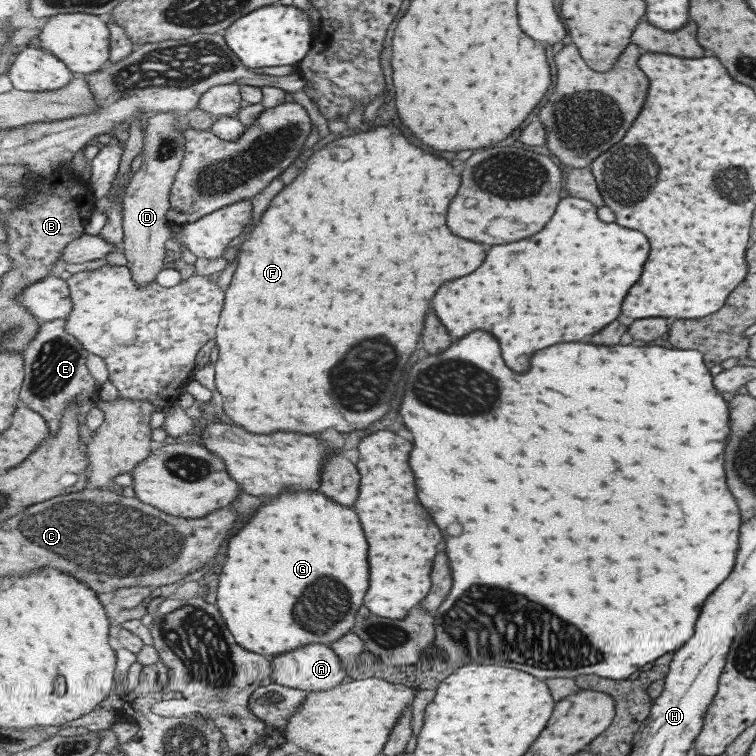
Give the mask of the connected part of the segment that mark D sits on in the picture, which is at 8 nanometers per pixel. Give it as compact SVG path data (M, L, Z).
M163 111L150 114L146 134L144 135L144 150L141 154L141 167L134 174L130 185L126 188L124 198L124 242L122 252L127 258L127 266L134 273L137 285L151 285L157 274L165 268L170 260L170 253L165 248L167 240L171 240L173 217L171 211L171 188L186 154L187 139L183 132L187 129L186 121L179 122L177 116L182 112Z

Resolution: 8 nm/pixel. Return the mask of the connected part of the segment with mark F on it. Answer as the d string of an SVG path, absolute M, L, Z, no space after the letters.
M379 126L371 132L361 132L349 136L345 140L337 140L327 148L315 152L307 168L297 176L293 184L289 184L279 196L276 196L265 212L263 220L257 224L253 234L243 244L243 254L239 256L239 268L235 272L235 280L231 288L226 290L226 302L220 317L216 344L219 348L216 360L216 385L222 395L224 413L235 420L245 430L253 434L271 434L279 430L293 430L303 434L317 434L329 428L339 432L355 432L369 428L373 422L383 418L397 400L401 382L405 380L407 364L411 354L417 350L419 340L423 336L425 318L429 314L429 306L435 298L435 292L457 278L473 274L485 260L491 246L483 246L465 238L455 236L447 226L447 210L451 200L459 194L461 176L457 176L451 164L439 156L427 154L425 150L413 146L407 136L391 126Z

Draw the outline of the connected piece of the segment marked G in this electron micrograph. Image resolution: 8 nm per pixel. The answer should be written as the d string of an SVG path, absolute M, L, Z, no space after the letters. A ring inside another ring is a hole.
M285 492L265 504L229 542L227 562L219 586L219 610L245 650L275 658L315 642L329 645L355 628L363 598L369 590L369 542L355 510L319 492Z

